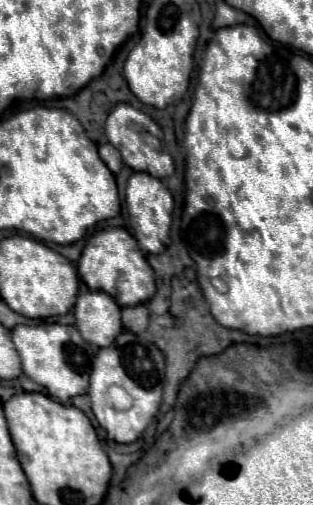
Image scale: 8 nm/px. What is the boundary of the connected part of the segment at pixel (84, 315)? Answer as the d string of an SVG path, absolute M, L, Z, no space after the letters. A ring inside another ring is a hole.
M85 291L75 303L75 327L83 333L83 339L97 347L109 347L123 331L121 307L107 293Z

